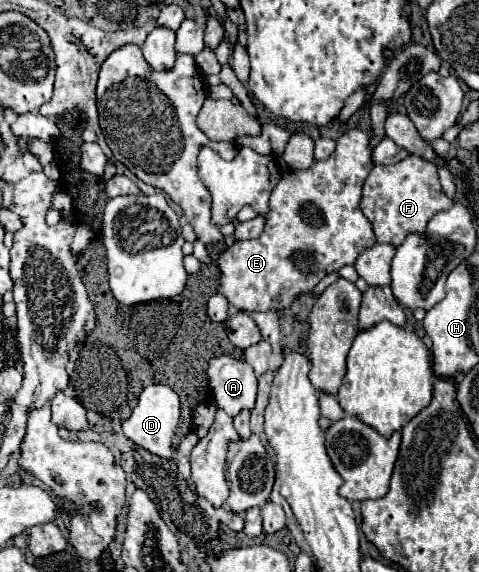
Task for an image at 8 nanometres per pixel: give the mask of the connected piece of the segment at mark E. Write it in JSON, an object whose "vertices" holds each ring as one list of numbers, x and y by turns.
{"vertices":[[351,129,351,131,343,133,343,135,337,139,337,149,335,149,335,153,333,153,329,159,325,159,325,161,315,161,315,163,313,163,309,169,305,169,305,171,287,171,287,173,281,177,281,181,277,183,277,187,271,191,269,213,265,215,265,229,263,229,263,233,261,233,257,239,249,239,249,241,239,241,239,243,235,243,233,247,225,249,217,259,217,267,219,267,220,271,220,286,218,292,221,293,221,295,225,295,227,301,229,301,233,307,237,307,237,309,241,309,241,311,247,311,247,313,253,313,253,311,287,309,295,299,299,299,301,295,309,293,309,291,311,291,311,289,313,289,325,275,329,275,329,273,341,269,343,265,353,265,353,261,357,259,359,251,363,251,363,249,375,245,375,233,373,233,373,227,371,227,369,219,367,219,367,217,361,213,361,209,359,209,361,187,363,187,363,183,365,183,369,171,373,169,371,153,373,153,373,149,369,147,369,135,363,133,361,129]]}

